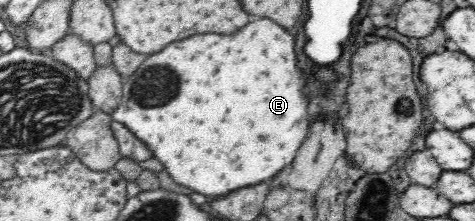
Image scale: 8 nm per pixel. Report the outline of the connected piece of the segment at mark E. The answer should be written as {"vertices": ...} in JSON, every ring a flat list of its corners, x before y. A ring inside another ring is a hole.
{"vertices":[[262,18,256,22,246,24,246,28,242,28,236,34,224,36,224,34,196,34,192,38,180,40,180,42,172,42,170,46,166,46,166,50,151,54,138,67,138,70,124,79,122,87,122,100,116,111,110,113,112,121,122,123,138,140,142,141,148,149,152,150,152,156,158,158,164,164,164,170,170,174,170,178,180,184,186,186,198,194,204,196,212,196,212,198,222,198,232,190,238,188,246,188,246,186,256,186,266,180,272,180,276,174,284,168,287,171,290,162,294,160,294,154,298,152,302,141,306,138,306,130,308,130,308,100,304,96,304,74,302,70,296,70,296,50,294,50,294,36,290,36,286,30,282,30,282,26,278,26,276,22]]}

